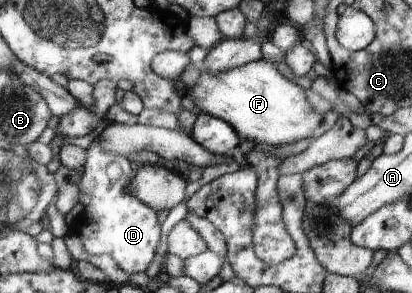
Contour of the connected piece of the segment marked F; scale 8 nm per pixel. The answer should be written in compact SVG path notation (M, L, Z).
M265 58L238 66L217 76L208 74L203 63L198 64L200 77L193 89L184 89L201 107L201 113L212 114L229 122L242 139L264 145L286 145L301 139L317 140L339 120L334 110L318 115L304 89L286 77Z

